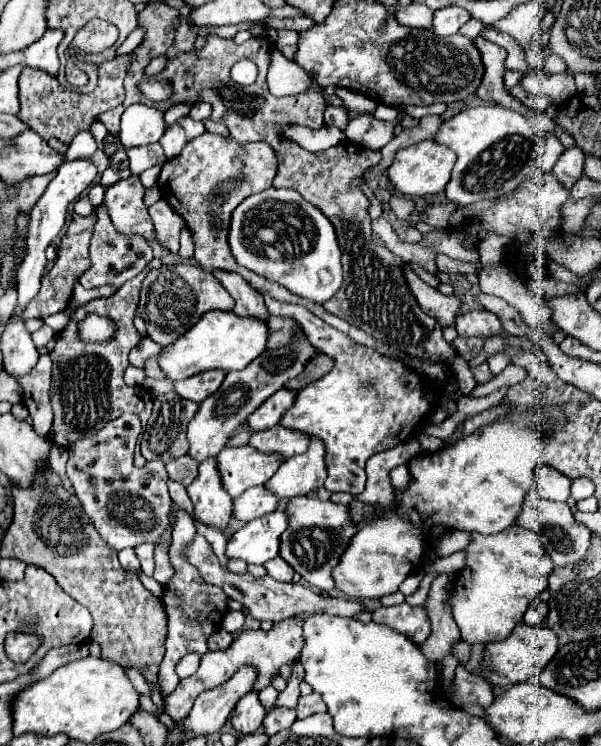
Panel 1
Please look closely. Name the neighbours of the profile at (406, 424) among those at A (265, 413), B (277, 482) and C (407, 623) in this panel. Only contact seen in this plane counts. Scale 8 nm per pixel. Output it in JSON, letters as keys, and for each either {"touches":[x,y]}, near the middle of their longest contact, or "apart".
{"A":{"touches":[288,409]},"B":{"touches":[323,457]},"C":"apart"}

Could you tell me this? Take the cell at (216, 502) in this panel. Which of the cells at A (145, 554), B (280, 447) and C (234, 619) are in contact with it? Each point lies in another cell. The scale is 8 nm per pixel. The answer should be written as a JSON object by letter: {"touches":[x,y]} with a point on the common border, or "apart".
{"A":"apart","B":"apart","C":"apart"}

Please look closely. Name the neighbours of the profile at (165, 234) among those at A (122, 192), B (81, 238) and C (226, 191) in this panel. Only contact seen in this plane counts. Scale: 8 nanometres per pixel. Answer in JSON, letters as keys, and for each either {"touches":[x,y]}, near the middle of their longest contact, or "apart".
{"A":{"touches":[155,232]},"B":"apart","C":{"touches":[174,209]}}

